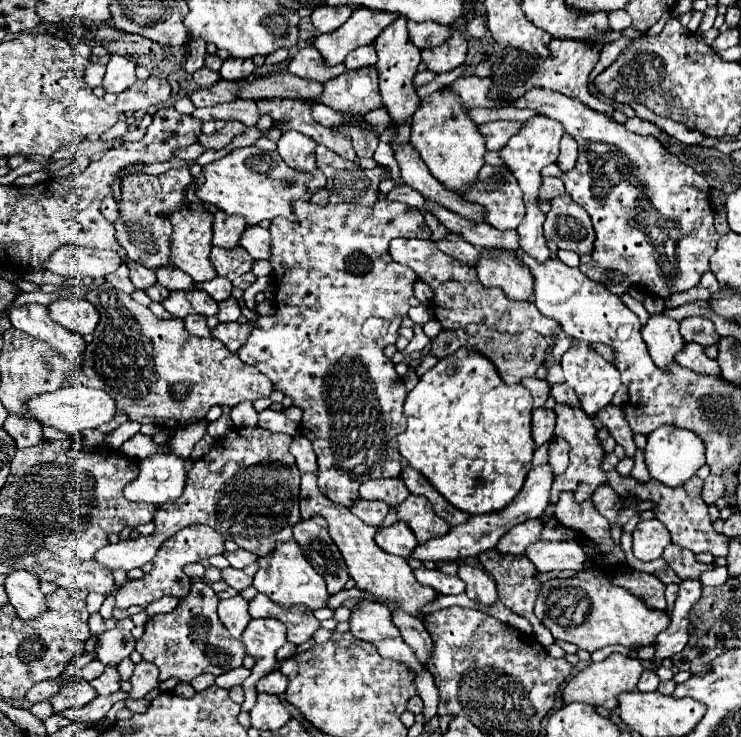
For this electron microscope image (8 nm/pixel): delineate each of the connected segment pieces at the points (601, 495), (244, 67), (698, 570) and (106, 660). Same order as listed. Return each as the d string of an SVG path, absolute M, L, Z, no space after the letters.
M604 483L604 485L600 485L600 487L594 491L592 501L594 501L596 509L608 519L608 523L610 523L610 527L612 527L610 531L612 531L614 541L620 541L622 529L620 529L620 525L616 523L616 515L618 515L618 509L624 507L622 499L616 495L616 491L614 491L608 483Z
M226 59L222 69L220 69L220 77L224 81L240 81L246 79L248 75L252 75L256 71L256 65L250 59Z
M668 545L662 553L662 559L676 571L676 575L680 579L700 579L700 575L704 571L714 567L714 563L710 563L710 565L698 563L692 551L676 547L676 545Z
M108 629L98 637L96 643L96 657L108 667L108 665L118 665L122 659L126 659L134 651L136 639L132 637L130 631L124 629Z

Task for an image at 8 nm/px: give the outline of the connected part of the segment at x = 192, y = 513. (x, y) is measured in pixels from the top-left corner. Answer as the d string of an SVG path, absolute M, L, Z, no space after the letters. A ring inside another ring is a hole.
M236 427L226 437L214 441L212 449L194 463L194 467L188 473L186 487L180 495L180 499L166 503L158 509L154 515L154 533L148 537L138 539L124 539L116 545L106 545L96 553L96 561L102 563L108 569L124 569L130 571L134 567L142 567L144 563L152 561L156 551L162 547L164 541L168 541L176 531L194 525L204 523L216 529L218 533L226 535L228 541L238 543L242 549L252 551L256 555L268 555L278 541L292 539L292 527L302 521L300 509L298 509L298 489L300 489L300 471L292 459L292 453L288 451L292 443L290 435L284 433L272 433L262 427Z

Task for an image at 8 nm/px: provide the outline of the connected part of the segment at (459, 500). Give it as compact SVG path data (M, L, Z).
M456 351L456 355L450 355L448 359L438 361L438 365L434 369L430 369L420 381L418 385L408 393L406 403L404 403L404 415L406 415L406 431L398 435L398 451L400 455L414 467L418 469L444 497L446 501L450 501L456 509L468 513L468 515L482 515L482 513L496 513L502 511L506 507L506 503L512 503L512 499L520 493L524 479L528 475L528 471L532 469L532 455L534 455L534 441L530 435L530 415L532 415L532 397L528 395L528 391L522 385L506 385L502 383L496 367L492 365L492 361L484 359L484 355L474 353L474 351Z

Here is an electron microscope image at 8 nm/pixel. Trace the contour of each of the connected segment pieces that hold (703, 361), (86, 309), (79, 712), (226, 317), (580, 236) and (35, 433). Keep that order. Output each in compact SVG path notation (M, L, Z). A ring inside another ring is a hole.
M686 343L684 351L680 351L680 355L676 355L676 361L682 367L688 367L696 373L704 373L704 375L714 375L720 377L720 367L716 361L708 359L704 353L704 347L696 345L696 343Z
M84 297L60 299L60 301L52 303L48 307L48 311L56 323L72 329L78 335L94 333L98 319L100 319L100 313L96 311L96 307Z
M118 691L110 697L96 697L92 703L84 705L84 707L78 707L78 709L68 709L68 711L62 711L60 715L62 717L68 717L70 721L98 721L98 719L104 719L108 709L114 705L120 699L124 699L125 694L123 691Z
M230 297L224 303L220 303L216 317L222 323L226 323L226 321L238 321L238 317L240 317L240 305L238 305L238 301L234 297Z
M568 193L552 199L552 209L546 213L544 237L556 241L560 249L578 255L590 255L594 245L594 229L584 207L572 201Z
M8 413L8 417L6 417L2 427L14 437L18 449L32 447L32 445L38 445L38 443L44 441L42 427L36 421L32 421L32 419L22 419L18 415Z

